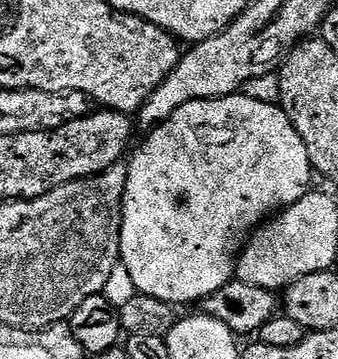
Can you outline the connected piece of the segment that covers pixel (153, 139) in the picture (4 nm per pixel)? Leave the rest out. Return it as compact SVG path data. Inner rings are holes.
M237 92L228 94L225 98L207 98L182 104L182 108L174 111L166 121L161 122L149 133L152 135L137 148L136 155L132 159L131 157L127 159L128 175L124 188L124 205L120 208L120 261L126 266L139 293L154 296L169 304L203 303L204 299L221 290L227 282L233 281L237 257L249 235L265 220L302 200L309 192L314 171L310 164L310 156L306 152L306 144L302 144L302 136L298 136L294 124L275 101L263 102L260 98L247 98L246 95L247 93Z

